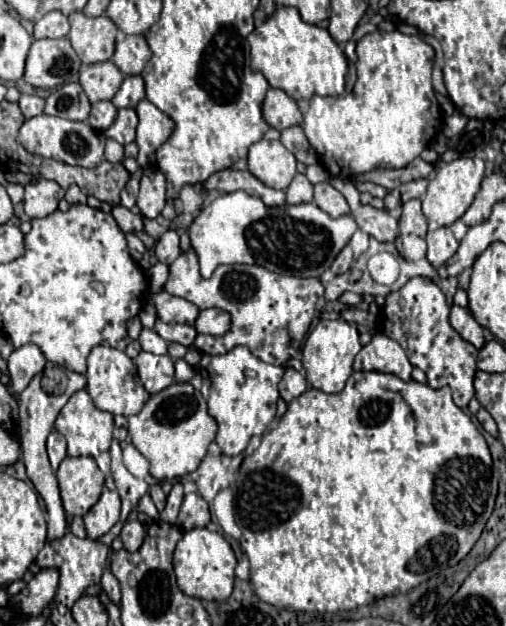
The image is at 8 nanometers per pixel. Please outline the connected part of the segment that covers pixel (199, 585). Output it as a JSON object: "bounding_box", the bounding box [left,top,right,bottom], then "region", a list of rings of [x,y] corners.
{"bounding_box":[173,529,237,601],"region":[[[193,529],[185,533],[173,553],[173,567],[179,589],[189,597],[205,601],[225,601],[231,595],[235,581],[235,565],[237,559],[231,545],[223,539],[223,535],[209,529]]]}

